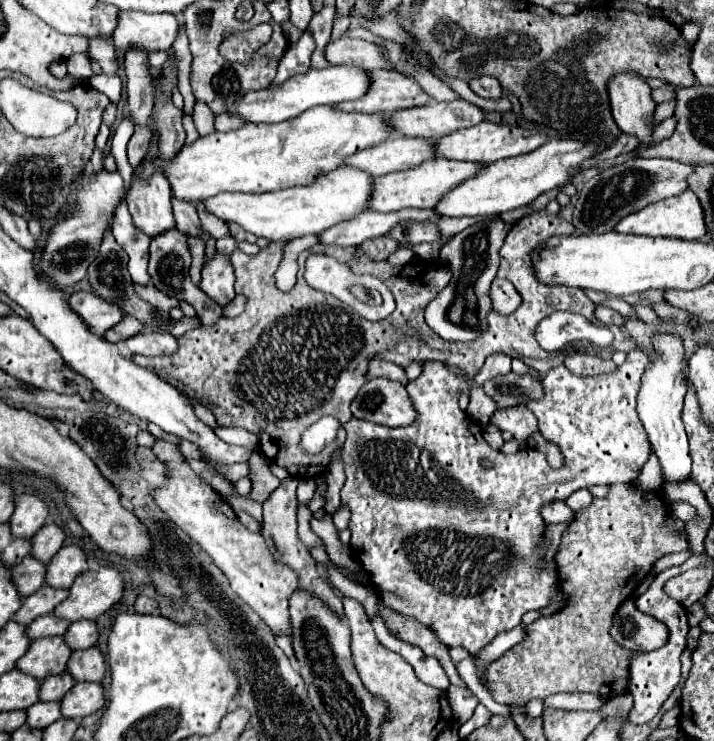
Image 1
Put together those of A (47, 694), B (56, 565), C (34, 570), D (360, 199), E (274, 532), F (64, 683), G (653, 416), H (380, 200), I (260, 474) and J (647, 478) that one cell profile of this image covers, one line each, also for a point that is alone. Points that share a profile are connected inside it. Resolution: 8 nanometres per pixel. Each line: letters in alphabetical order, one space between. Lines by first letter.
A F
B
C
D
E
G
H
I
J

